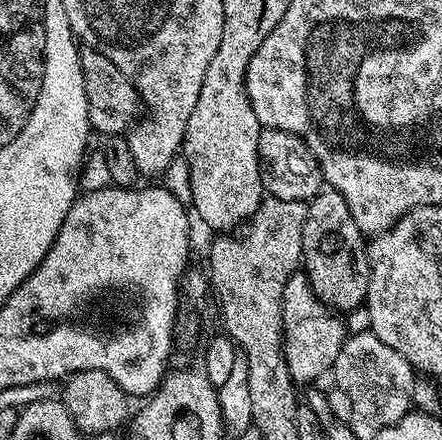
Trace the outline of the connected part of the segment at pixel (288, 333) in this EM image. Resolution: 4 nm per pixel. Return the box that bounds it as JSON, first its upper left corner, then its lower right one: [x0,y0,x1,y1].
[281,270,348,386]

